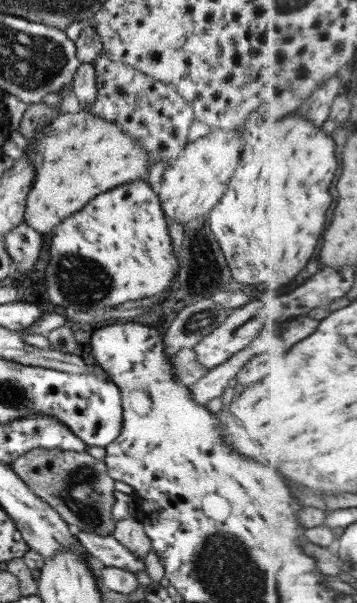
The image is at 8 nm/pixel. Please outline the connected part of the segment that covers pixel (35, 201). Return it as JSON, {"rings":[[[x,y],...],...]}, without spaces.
{"rings":[[[84,111],[66,112],[52,120],[42,136],[37,137],[29,161],[35,168],[32,186],[28,191],[22,222],[37,230],[40,235],[51,232],[63,218],[80,210],[97,194],[128,184],[145,180],[149,169],[149,154],[133,141],[114,122],[94,118]]]}

